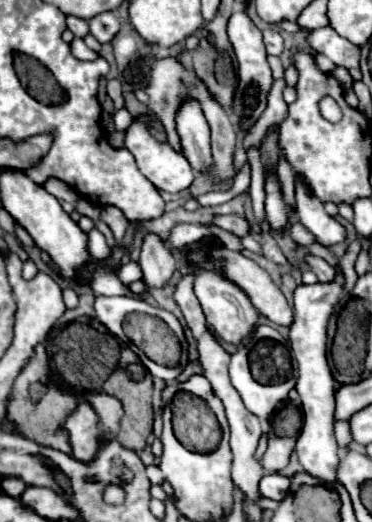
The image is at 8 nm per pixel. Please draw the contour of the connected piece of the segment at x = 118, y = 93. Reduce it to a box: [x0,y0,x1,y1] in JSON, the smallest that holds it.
[107,80,124,112]

